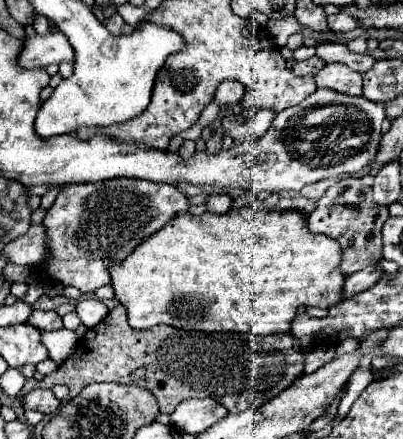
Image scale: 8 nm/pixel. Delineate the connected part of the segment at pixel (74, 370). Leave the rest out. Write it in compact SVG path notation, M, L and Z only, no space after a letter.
M116 305L96 327L88 329L78 341L76 351L52 375L45 376L42 381L26 380L18 399L23 405L28 391L38 387L52 389L58 383L70 389L70 397L76 397L90 383L112 381L124 385L130 383L130 371L138 367L146 369L146 377L138 381L138 387L148 389L156 397L160 413L172 413L178 403L190 397L210 397L230 413L240 413L262 407L304 375L304 353L300 341L290 333L198 333L170 325L138 331L128 325L124 305Z

